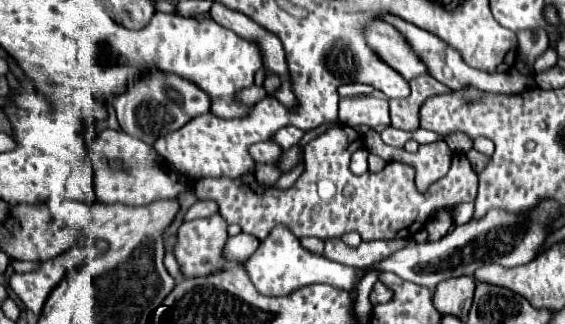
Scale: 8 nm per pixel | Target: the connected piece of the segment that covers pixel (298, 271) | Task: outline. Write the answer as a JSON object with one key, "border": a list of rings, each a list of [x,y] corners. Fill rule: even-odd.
{"border":[[[276,226],[276,230],[272,230],[272,272],[246,272],[246,274],[254,282],[256,290],[264,296],[286,296],[302,286],[318,284],[318,282],[326,282],[350,290],[352,284],[358,278],[362,278],[362,270],[332,262],[324,256],[312,254],[306,248],[302,248],[300,240],[286,226]]]}

